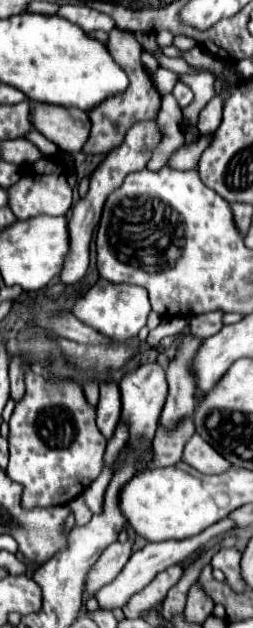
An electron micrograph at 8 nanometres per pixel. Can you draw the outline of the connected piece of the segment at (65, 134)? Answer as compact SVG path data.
M33 103L31 119L41 135L67 153L79 153L91 131L87 111L75 107Z

